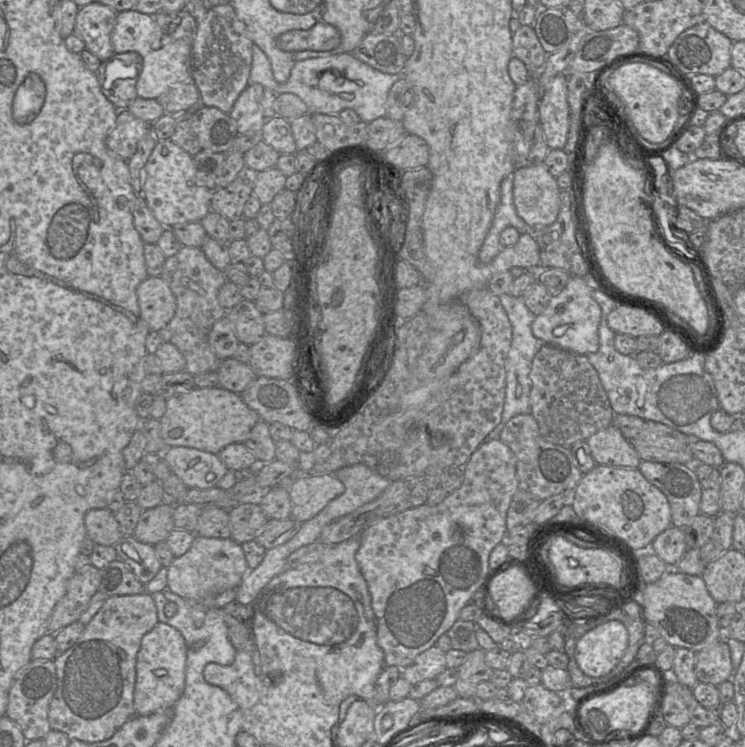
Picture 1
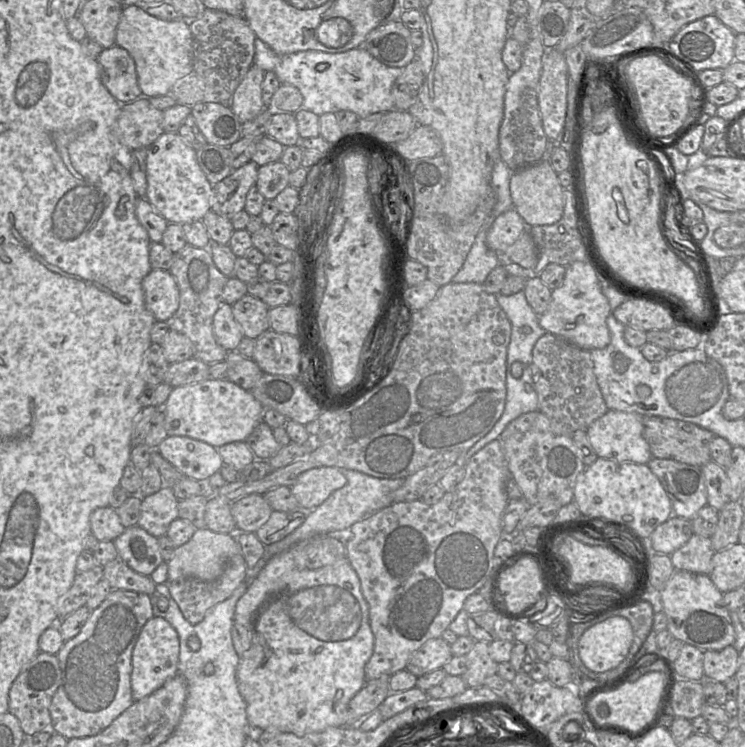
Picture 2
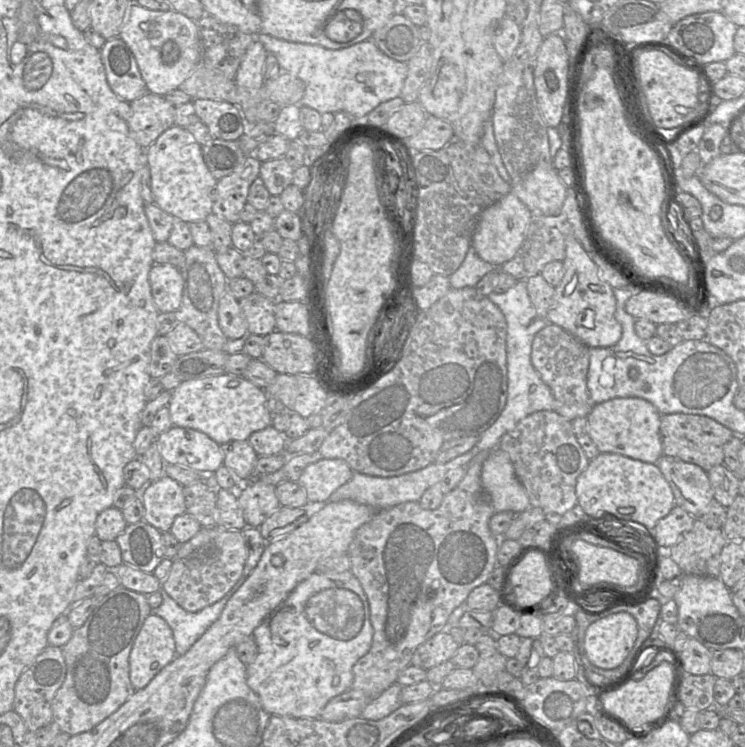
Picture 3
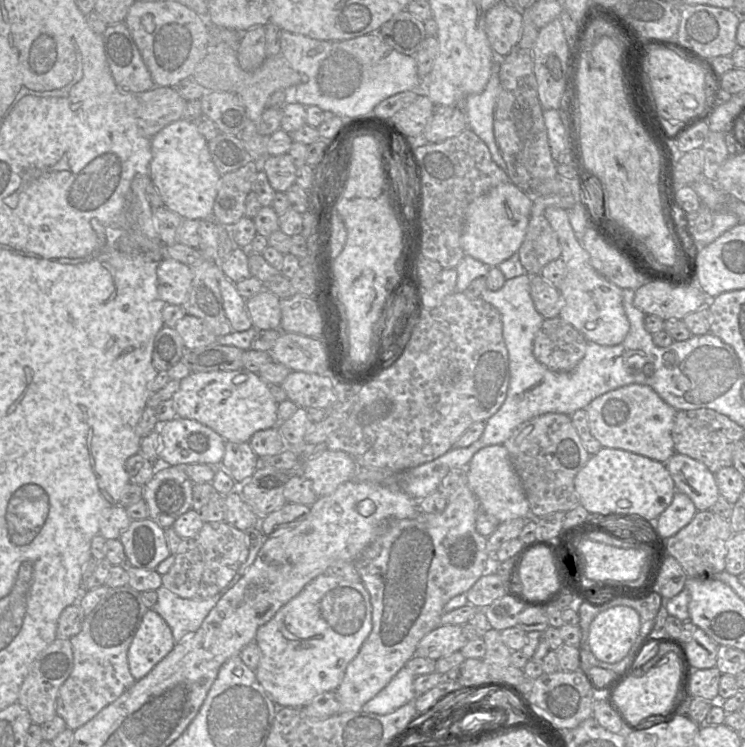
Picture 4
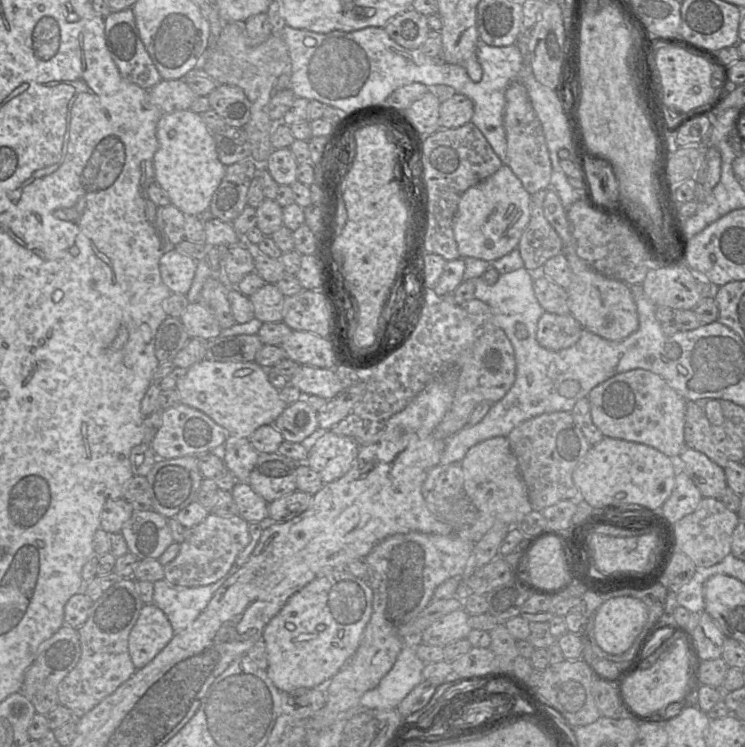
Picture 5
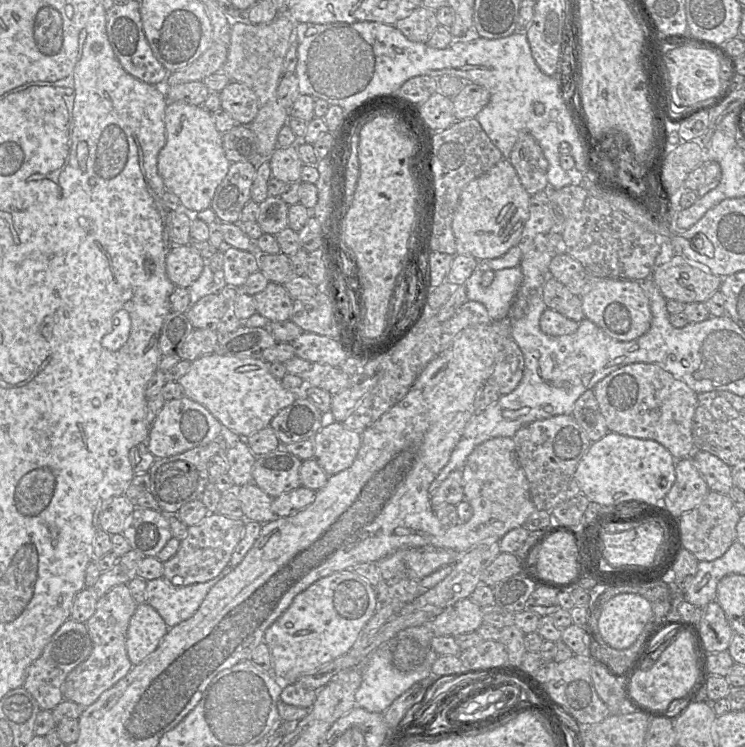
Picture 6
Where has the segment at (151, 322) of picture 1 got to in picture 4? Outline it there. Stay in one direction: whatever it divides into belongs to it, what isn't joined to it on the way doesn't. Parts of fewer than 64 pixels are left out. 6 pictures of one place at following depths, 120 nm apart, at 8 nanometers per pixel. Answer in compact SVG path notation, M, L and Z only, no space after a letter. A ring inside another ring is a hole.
M165 257L156 268L157 289L166 304L182 305L192 282L191 266Z

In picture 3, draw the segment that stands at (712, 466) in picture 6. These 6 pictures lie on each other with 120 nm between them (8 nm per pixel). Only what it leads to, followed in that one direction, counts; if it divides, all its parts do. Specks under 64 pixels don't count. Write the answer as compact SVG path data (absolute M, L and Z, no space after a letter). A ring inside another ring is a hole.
M665 455L654 464L670 485L675 505L700 518L714 499L708 472L696 464Z

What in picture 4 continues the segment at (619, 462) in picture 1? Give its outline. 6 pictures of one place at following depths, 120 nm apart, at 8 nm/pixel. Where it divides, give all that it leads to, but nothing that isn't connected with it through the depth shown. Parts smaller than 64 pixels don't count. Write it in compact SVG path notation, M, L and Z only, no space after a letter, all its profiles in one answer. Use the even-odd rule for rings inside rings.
M633 383L595 398L586 408L591 434L602 447L622 449L666 463L676 452L672 429L677 410L650 386Z

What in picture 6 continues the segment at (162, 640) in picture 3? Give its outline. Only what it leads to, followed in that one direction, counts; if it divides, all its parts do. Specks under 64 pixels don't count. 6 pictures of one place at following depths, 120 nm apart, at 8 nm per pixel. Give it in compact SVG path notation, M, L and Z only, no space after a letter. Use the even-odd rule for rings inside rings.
M147 602L139 604L126 634L126 649L131 663L137 665L155 651L168 630L155 608Z

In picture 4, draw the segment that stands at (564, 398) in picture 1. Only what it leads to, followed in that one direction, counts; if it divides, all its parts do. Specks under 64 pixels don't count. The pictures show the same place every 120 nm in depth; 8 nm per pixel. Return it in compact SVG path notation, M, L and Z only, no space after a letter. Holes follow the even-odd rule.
M560 317L544 319L534 338L535 358L553 371L570 371L583 359L587 340Z

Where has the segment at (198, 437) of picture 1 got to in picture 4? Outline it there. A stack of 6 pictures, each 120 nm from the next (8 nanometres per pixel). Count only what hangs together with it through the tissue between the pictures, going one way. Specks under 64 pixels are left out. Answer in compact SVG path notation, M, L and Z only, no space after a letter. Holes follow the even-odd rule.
M244 368L233 371L212 371L191 373L180 380L179 389L173 394L177 416L196 420L218 433L225 441L243 443L250 441L252 435L260 430L278 427L277 406L269 385L257 373Z

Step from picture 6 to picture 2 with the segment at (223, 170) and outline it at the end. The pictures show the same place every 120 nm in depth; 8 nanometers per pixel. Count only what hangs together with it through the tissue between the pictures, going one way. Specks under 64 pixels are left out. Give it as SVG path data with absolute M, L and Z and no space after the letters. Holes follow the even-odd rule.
M166 132L147 148L147 190L144 198L168 223L183 225L201 221L211 210L213 185L200 168L196 151L178 133Z

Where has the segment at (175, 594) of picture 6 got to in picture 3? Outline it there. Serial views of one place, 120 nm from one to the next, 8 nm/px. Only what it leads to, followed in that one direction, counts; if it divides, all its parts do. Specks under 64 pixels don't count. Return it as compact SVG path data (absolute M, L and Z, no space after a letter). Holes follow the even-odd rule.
M162 588L162 604L152 613L163 618L170 626L175 641L176 654L185 654L206 630L220 617L234 593L227 593L221 600L198 612L188 612L179 606Z

